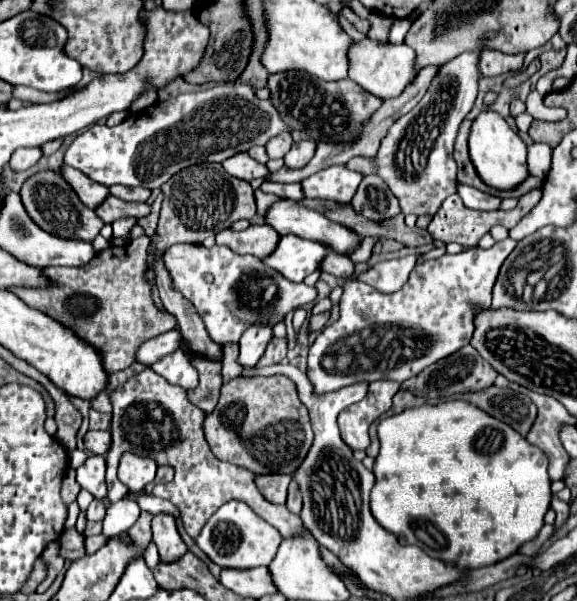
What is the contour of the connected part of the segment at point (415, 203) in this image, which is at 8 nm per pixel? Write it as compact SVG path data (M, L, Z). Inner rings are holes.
M474 49L458 55L450 63L440 65L438 75L430 81L430 91L402 119L396 119L388 135L382 139L376 159L354 157L348 167L364 175L378 173L398 197L404 215L416 213L434 215L442 201L456 193L456 163L452 157L458 127L474 107L478 95L478 55L484 49Z

